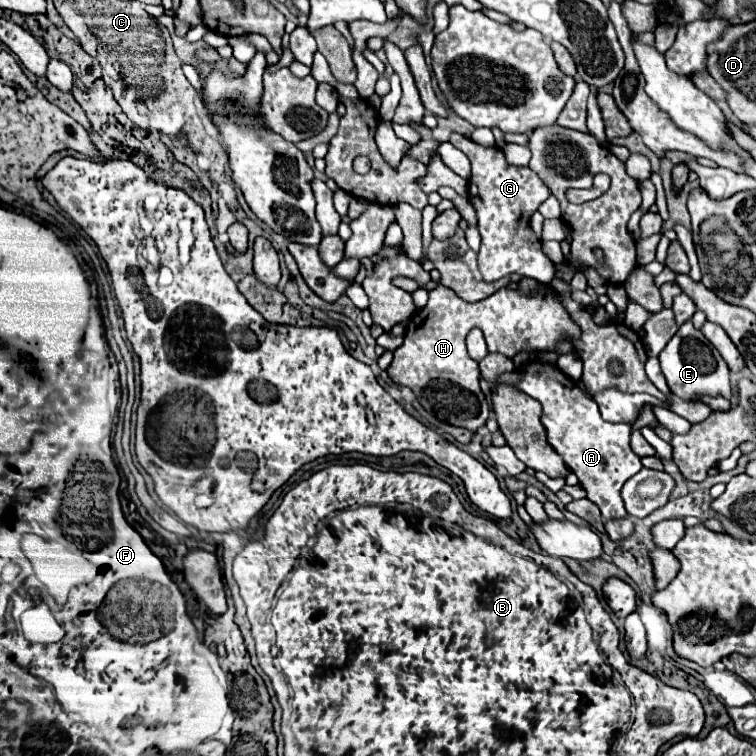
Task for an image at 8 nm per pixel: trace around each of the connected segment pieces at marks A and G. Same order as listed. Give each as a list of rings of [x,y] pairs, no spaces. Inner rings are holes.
[[[534,358],[528,364],[520,366],[518,372],[522,374],[522,378],[514,384],[514,388],[542,404],[542,424],[546,428],[548,444],[578,476],[580,486],[588,494],[588,500],[592,500],[600,508],[604,520],[626,518],[628,514],[624,510],[620,490],[630,476],[642,470],[640,458],[630,450],[632,424],[604,422],[598,412],[598,404],[590,396],[586,396],[578,388],[578,384],[572,378],[564,376],[564,372],[560,372],[554,364]]]
[[[452,134],[452,146],[462,150],[470,164],[472,176],[470,186],[470,204],[478,216],[478,230],[482,236],[482,246],[478,252],[478,268],[484,276],[484,282],[500,280],[508,274],[518,274],[524,278],[536,278],[540,284],[550,284],[554,278],[554,264],[542,252],[542,246],[534,232],[528,226],[528,218],[538,210],[546,200],[546,184],[540,182],[538,174],[530,168],[518,168],[506,164],[504,152],[500,148],[480,146],[462,134]]]

